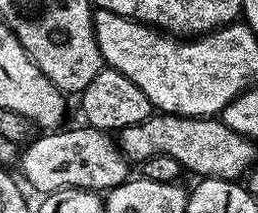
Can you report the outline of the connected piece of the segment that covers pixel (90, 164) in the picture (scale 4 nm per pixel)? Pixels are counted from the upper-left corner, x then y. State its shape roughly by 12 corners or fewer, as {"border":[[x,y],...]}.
{"border":[[59,128],[21,150],[25,184],[109,191],[128,180],[101,129]]}

